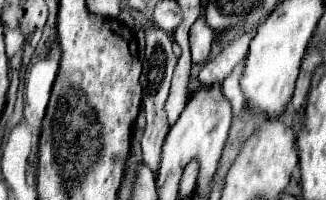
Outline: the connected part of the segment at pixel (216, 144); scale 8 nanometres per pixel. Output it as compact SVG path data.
M220 83L202 85L198 91L190 95L186 109L182 111L180 119L174 123L174 127L166 137L160 171L184 171L190 159L198 159L200 163L206 163L206 167L202 165L202 171L206 173L206 177L212 177L228 137L230 121L232 121L232 107L226 95L222 93L222 85Z

